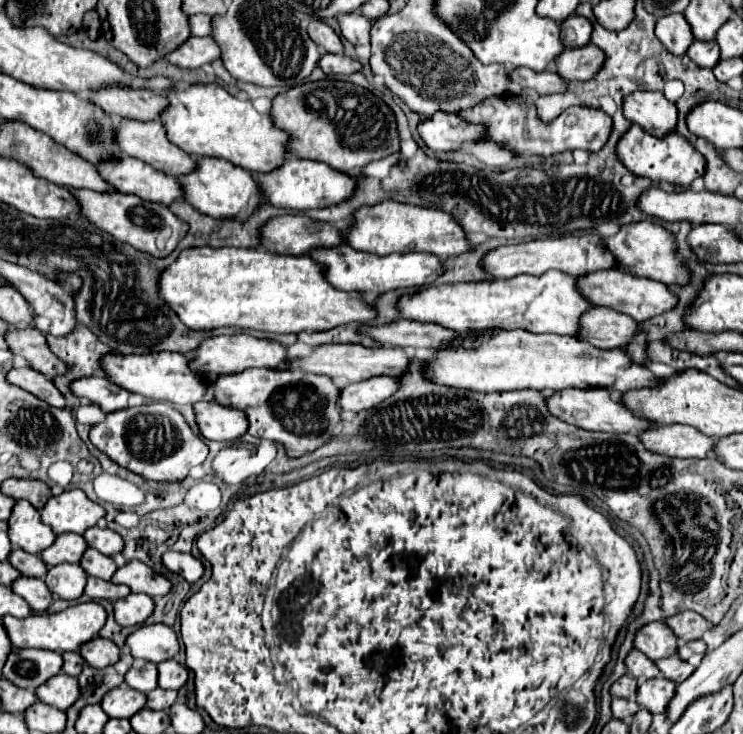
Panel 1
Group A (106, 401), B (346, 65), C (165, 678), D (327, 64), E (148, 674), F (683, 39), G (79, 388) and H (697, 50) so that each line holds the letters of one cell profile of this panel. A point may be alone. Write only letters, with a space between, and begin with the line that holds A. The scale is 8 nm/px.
A G
B D
C
E
F
H

